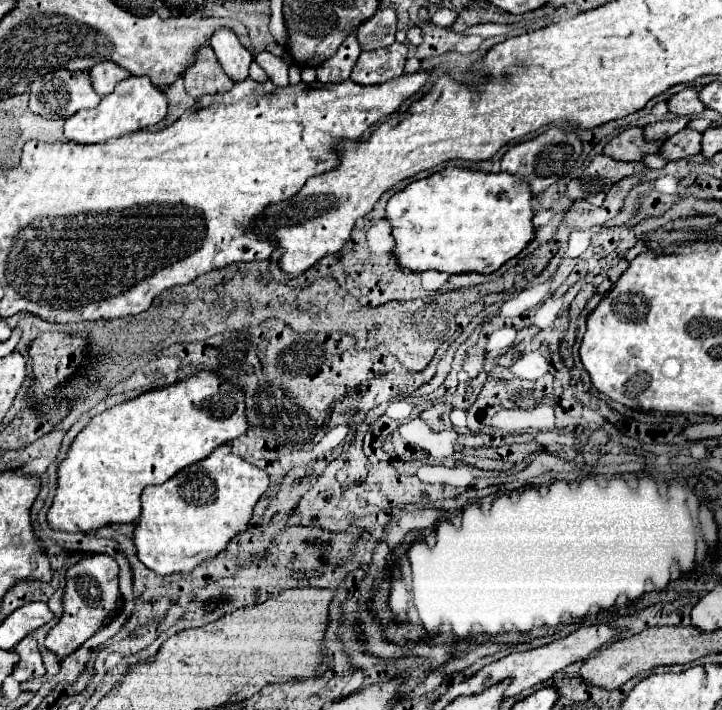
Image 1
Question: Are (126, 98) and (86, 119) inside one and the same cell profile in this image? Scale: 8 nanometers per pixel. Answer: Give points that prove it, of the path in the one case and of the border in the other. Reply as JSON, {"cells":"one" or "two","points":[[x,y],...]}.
{"cells":"one","points":[[91,125]]}

